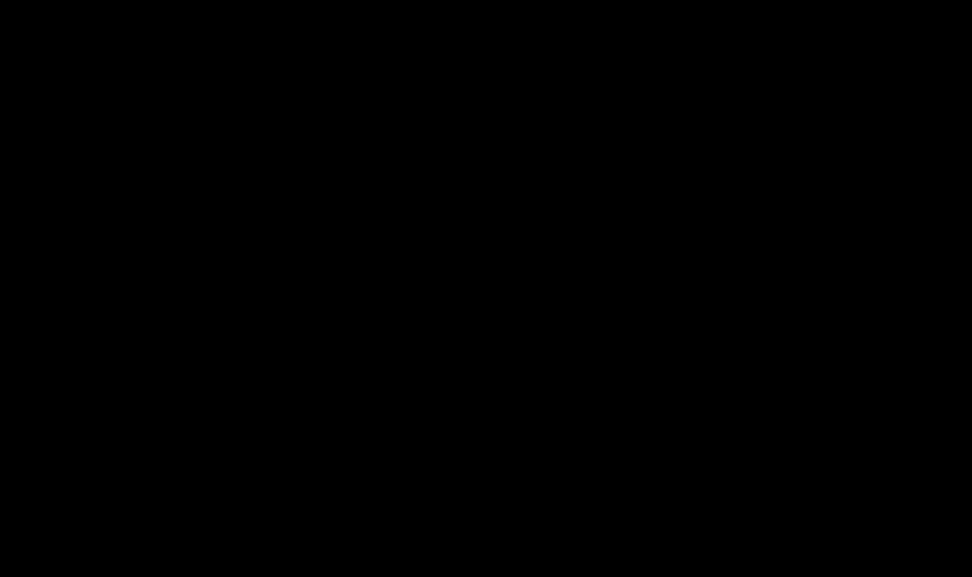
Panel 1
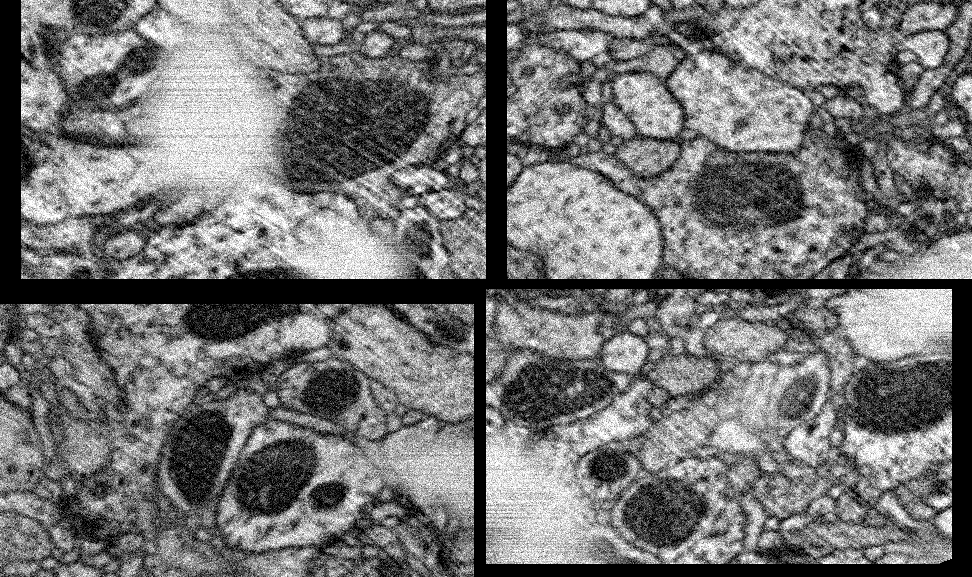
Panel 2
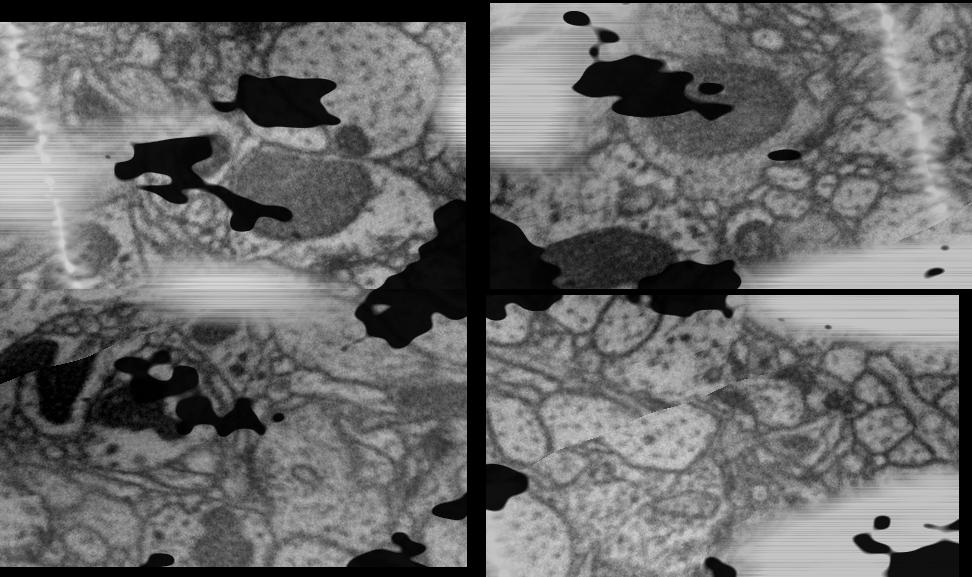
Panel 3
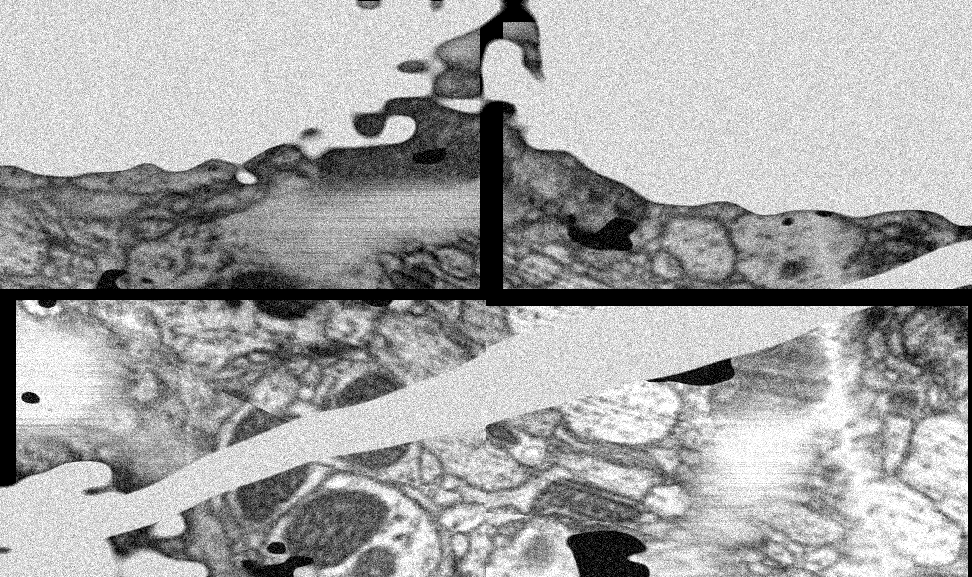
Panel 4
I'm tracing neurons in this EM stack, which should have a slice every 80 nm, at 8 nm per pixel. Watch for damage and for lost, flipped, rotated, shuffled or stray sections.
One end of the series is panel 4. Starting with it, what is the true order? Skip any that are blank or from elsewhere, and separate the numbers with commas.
4, 2, 3

